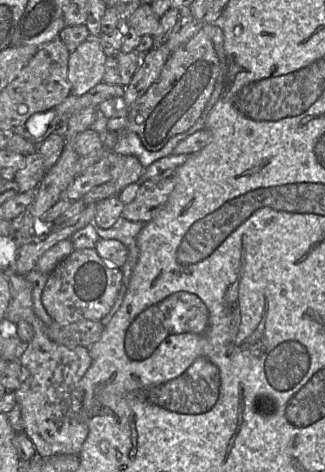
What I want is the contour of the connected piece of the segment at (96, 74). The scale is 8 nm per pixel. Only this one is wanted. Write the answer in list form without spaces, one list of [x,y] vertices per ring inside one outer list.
[[[89,37],[70,53],[68,79],[72,95],[84,95],[103,81],[106,59],[99,38],[96,37]]]

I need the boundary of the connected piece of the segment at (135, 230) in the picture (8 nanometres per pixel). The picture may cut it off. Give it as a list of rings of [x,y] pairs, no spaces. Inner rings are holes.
[[[122,216],[118,218],[116,223],[108,228],[103,229],[96,227],[96,232],[101,239],[116,239],[121,241],[128,249],[128,258],[124,265],[120,268],[123,279],[122,286],[126,285],[126,291],[129,286],[130,277],[139,258],[139,249],[137,247],[137,235],[146,223],[141,221],[130,221]]]

